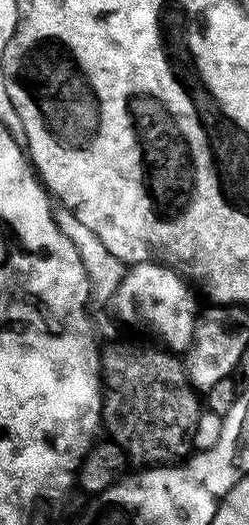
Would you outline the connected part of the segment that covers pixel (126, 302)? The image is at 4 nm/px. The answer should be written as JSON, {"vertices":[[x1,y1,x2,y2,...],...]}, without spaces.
{"vertices":[[133,258,117,275,116,286,113,288,113,313,118,325,142,328,143,331,150,332,145,334,158,341,184,346,188,340,195,338,195,330,203,326,203,318,211,307,204,295,206,293,202,285,189,277,174,272,155,260]]}

